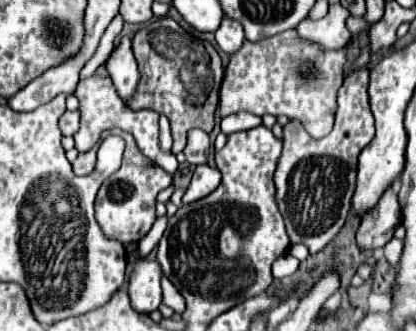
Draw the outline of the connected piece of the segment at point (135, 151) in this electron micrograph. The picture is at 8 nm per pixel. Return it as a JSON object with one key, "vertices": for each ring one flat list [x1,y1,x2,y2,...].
{"vertices":[[105,130,101,134,101,140,91,150,79,152,77,160,73,162,75,174,89,174,95,168,97,148,102,140,107,138,107,134,121,134,121,138,127,142,127,148,125,148,125,158,123,158,121,168,113,176,109,176,99,188,99,194,95,200,95,216,107,238,119,240,121,244,137,244,151,230,151,226,157,218,157,214,155,214,157,194,161,190,165,190,173,178,165,170,161,170,157,164,153,164,147,156,143,156,143,152,137,148,135,138,123,130,109,130,109,132]]}

